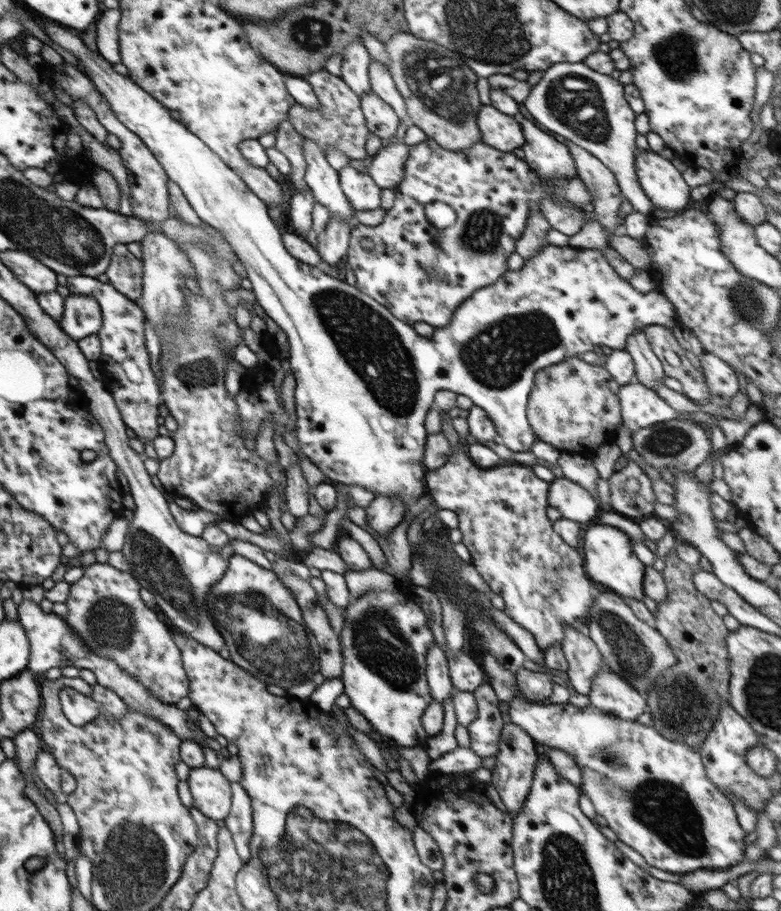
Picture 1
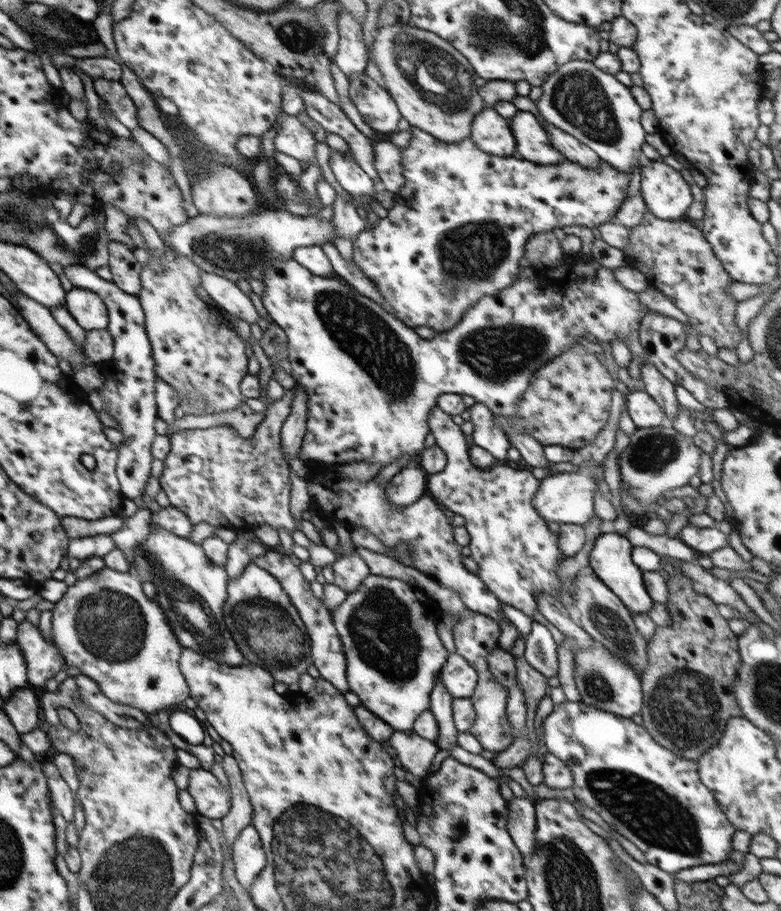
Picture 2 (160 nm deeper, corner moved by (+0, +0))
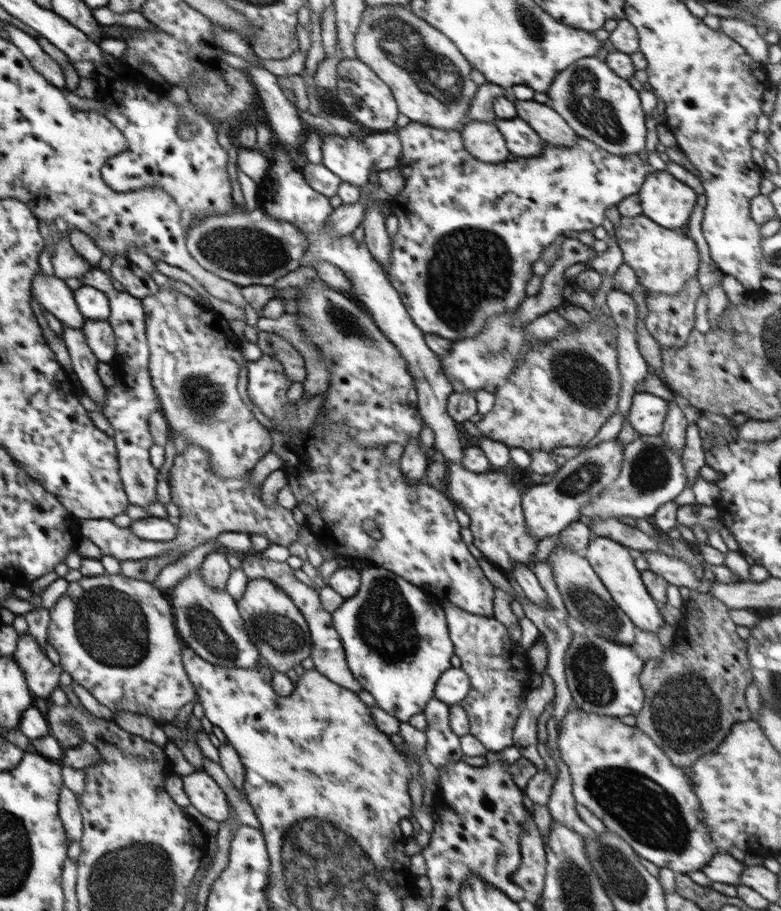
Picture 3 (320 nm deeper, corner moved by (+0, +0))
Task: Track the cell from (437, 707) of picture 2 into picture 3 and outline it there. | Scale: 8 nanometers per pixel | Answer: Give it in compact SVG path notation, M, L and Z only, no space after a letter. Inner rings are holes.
M432 698L427 702L422 713L427 722L425 753L428 760L440 769L464 759L460 737L450 728L449 705Z

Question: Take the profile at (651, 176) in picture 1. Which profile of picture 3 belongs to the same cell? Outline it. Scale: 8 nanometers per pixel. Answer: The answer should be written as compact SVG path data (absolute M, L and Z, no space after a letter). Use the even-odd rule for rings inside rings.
M664 170L649 173L637 193L643 215L670 230L686 226L697 197L690 186Z

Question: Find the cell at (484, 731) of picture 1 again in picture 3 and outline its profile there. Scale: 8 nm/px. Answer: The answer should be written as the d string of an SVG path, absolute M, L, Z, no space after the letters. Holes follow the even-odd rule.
M447 599L442 601L449 637L453 642L455 654L460 658L461 669L470 679L470 690L464 701L460 704L469 715L469 734L472 734L486 750L500 753L504 748L513 746L513 731L517 718L521 715L521 694L523 688L531 689L529 683L530 663L527 658L527 650L515 641L508 632L508 629L496 617L480 616L470 614L462 608L458 608Z

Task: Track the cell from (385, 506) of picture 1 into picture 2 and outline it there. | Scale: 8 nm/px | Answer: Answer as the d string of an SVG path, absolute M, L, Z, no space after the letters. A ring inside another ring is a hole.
M413 463L398 472L386 486L386 498L396 507L406 507L426 494L426 472Z

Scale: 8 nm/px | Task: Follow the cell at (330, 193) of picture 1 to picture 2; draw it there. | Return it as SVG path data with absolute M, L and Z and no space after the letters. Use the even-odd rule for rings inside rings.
M280 111L280 116L278 116L278 122L280 122L280 127L277 129L276 136L273 139L275 152L282 152L288 156L292 156L302 162L304 167L310 165L318 165L316 159L316 139L314 139L314 134L304 125L302 125L298 118L295 116L289 116Z

